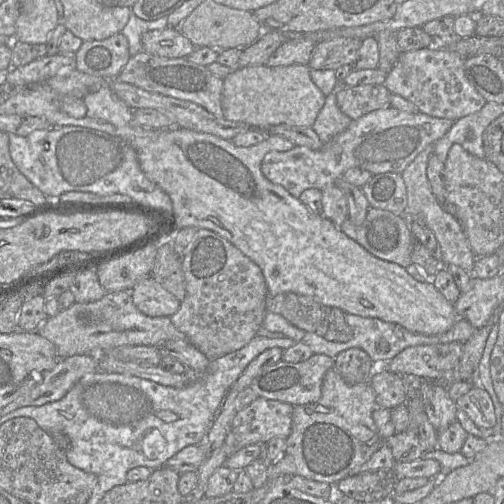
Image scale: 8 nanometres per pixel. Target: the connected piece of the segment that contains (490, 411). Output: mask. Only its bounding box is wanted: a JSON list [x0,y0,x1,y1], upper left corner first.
[456,386,497,428]

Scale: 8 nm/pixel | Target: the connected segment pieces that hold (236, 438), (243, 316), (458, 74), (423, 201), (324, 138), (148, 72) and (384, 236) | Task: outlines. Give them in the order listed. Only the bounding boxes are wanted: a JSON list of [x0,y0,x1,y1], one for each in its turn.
[[224,397,293,458],[170,229,267,362],[385,46,486,121],[401,146,477,275],[312,92,351,144],[116,50,224,118],[339,207,416,268]]

